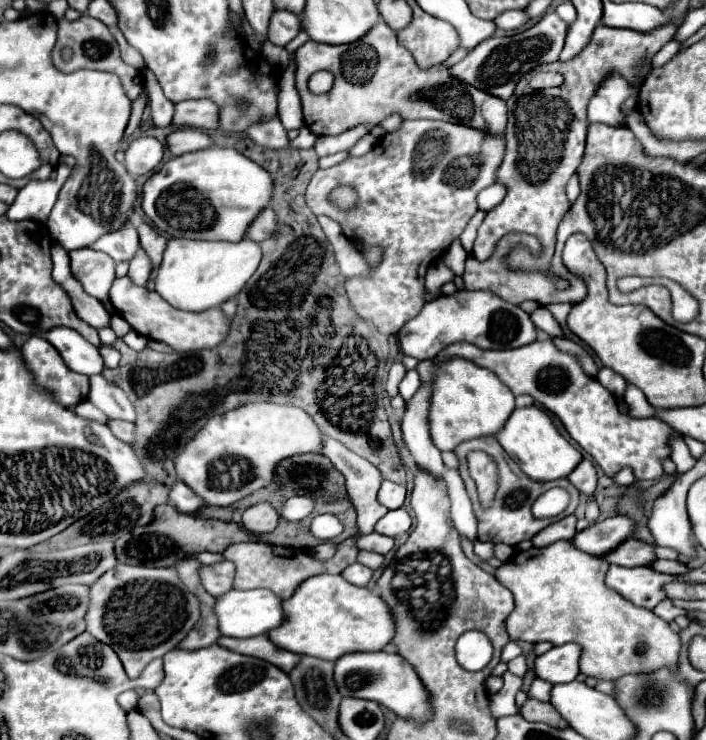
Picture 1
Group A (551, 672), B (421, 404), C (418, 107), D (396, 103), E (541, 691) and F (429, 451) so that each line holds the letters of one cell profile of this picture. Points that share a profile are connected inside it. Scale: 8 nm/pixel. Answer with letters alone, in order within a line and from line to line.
A
B F
C D
E

